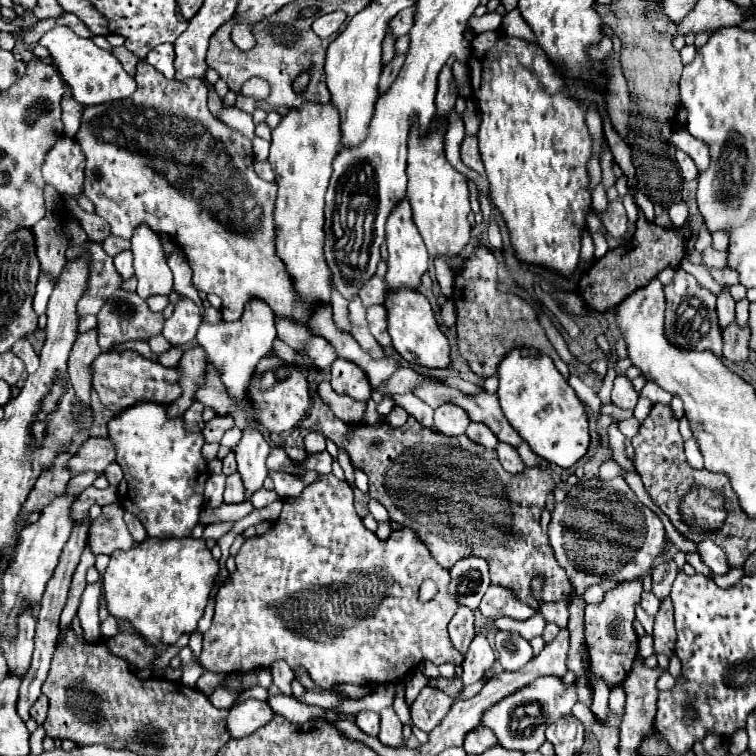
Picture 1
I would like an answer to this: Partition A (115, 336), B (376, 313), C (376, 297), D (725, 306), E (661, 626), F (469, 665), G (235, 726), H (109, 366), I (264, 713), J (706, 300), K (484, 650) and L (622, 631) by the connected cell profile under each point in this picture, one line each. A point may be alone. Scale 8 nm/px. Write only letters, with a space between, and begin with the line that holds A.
A
B
C
D
E
F K
G I
H
J
L

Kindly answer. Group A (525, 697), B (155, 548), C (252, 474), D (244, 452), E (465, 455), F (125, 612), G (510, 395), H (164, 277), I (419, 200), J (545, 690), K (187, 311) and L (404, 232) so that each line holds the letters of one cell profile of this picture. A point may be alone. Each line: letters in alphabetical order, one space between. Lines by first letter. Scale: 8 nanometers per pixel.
A J
B F
C D
E
G
H
I
K
L

